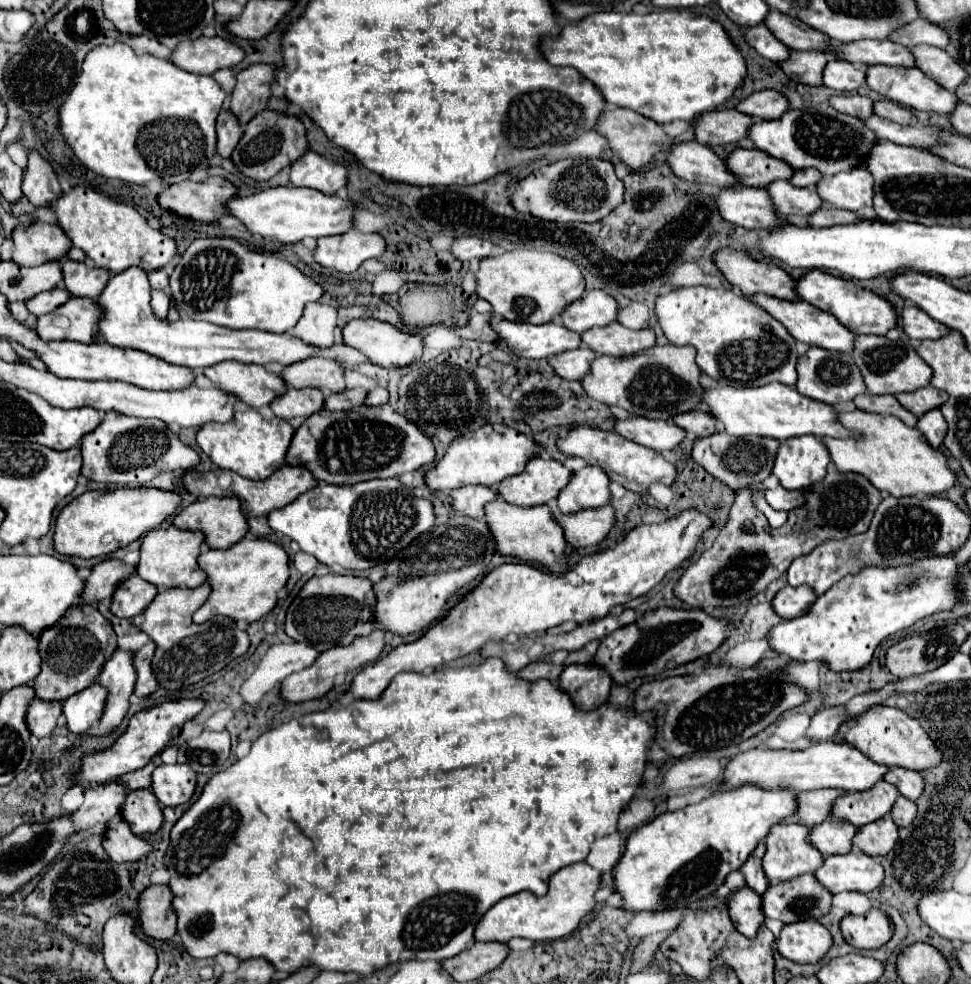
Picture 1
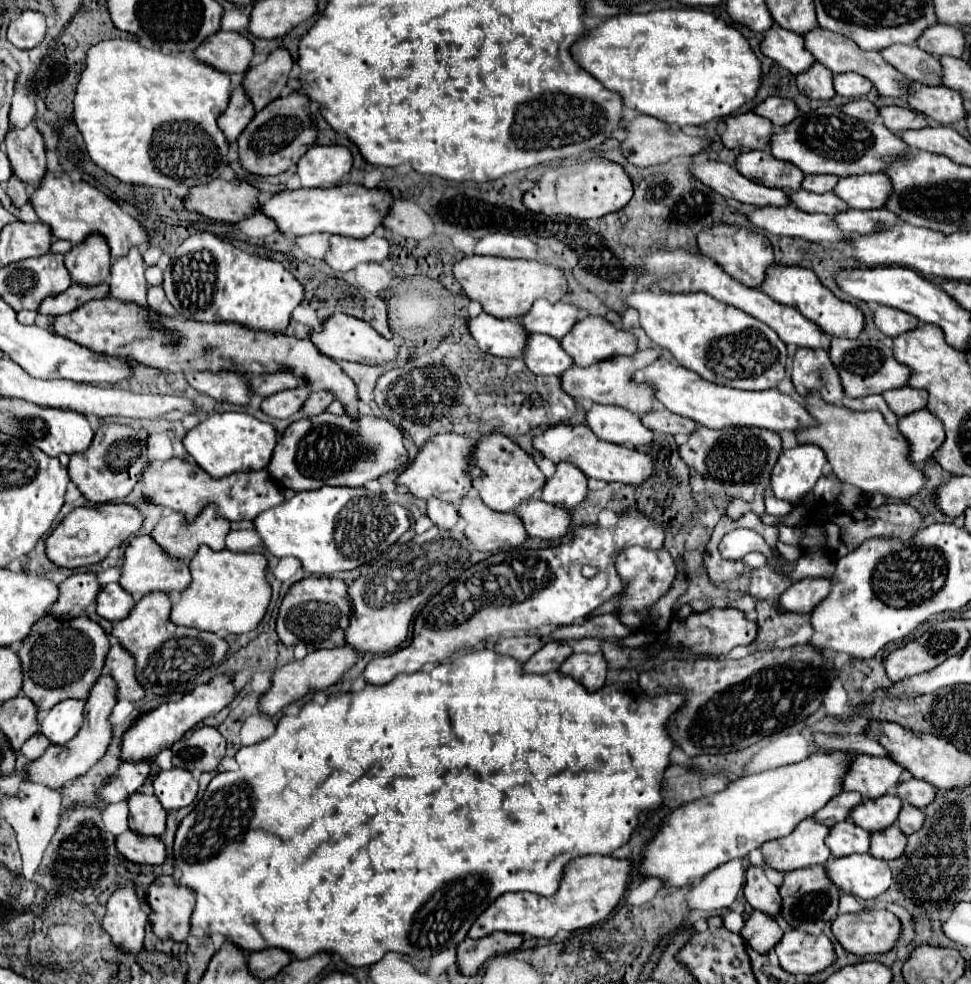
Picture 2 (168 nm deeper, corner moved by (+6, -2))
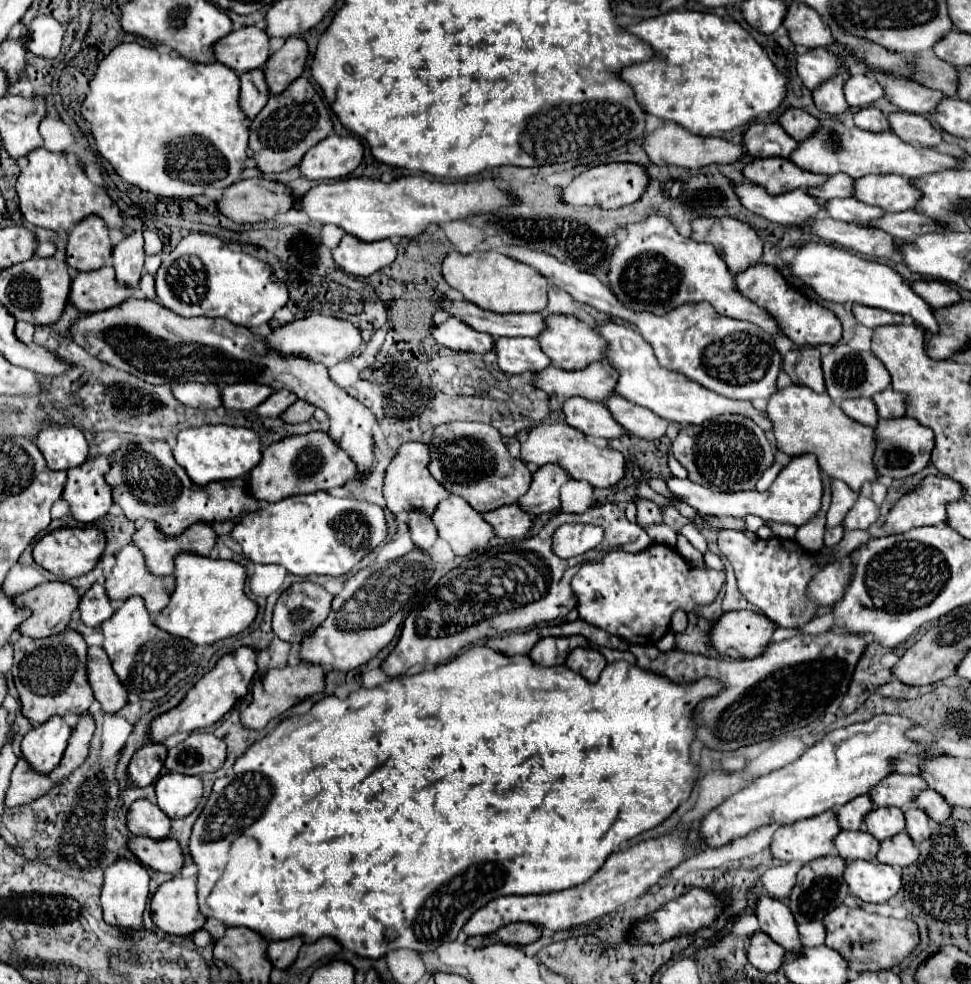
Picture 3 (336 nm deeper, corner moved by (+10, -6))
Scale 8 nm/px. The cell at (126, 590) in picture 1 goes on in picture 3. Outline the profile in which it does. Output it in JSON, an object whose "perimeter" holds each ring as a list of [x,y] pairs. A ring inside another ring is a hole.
{"perimeter":[[[98,582],[80,598],[78,610],[80,610],[80,620],[90,628],[98,628],[104,620],[108,620],[114,614],[114,606],[106,596],[104,586]]]}

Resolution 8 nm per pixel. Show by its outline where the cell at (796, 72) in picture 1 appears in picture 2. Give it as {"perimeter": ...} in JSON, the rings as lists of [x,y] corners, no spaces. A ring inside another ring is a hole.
{"perimeter":[[[814,62],[806,74],[796,74],[796,84],[802,94],[816,100],[830,100],[836,92],[832,88],[832,72],[822,66],[820,62]]]}

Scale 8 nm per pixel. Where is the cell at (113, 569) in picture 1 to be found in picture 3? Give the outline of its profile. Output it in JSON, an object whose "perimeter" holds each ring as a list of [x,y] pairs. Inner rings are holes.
{"perimeter":[[[50,580],[50,582],[42,582],[40,586],[16,594],[14,596],[14,604],[18,608],[30,608],[32,616],[26,618],[26,622],[22,622],[22,626],[18,626],[20,636],[30,636],[30,638],[46,638],[50,634],[60,634],[68,622],[70,622],[70,614],[78,608],[80,602],[80,594],[74,586],[70,586],[68,582],[60,582],[60,580]]]}

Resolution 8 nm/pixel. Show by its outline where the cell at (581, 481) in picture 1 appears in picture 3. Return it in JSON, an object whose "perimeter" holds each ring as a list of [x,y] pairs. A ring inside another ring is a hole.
{"perimeter":[[[558,464],[540,466],[532,474],[530,490],[522,498],[518,498],[516,504],[530,516],[558,512],[560,510],[560,498],[558,498],[560,486],[566,484],[568,480],[570,480],[570,476]]]}

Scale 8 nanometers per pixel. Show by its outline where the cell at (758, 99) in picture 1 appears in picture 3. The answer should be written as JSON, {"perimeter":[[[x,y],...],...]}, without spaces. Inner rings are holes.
{"perimeter":[[[790,108],[786,110],[782,116],[780,116],[780,126],[798,142],[810,138],[810,134],[814,134],[814,130],[818,130],[820,126],[820,120],[810,116],[808,112],[804,110],[796,110],[796,108]]]}

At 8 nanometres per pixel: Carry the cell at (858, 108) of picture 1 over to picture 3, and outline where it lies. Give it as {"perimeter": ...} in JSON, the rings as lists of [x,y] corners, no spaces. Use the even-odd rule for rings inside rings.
{"perimeter":[[[862,108],[856,116],[854,116],[854,124],[862,130],[870,130],[870,132],[886,132],[890,130],[888,118],[878,110],[878,108]]]}

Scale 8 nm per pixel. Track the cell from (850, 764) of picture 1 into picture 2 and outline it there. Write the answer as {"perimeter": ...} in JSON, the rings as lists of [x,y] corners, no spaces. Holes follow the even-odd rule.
{"perimeter":[[[854,754],[846,778],[842,778],[842,786],[844,790],[860,792],[864,798],[878,798],[892,792],[904,774],[904,768],[890,758]]]}

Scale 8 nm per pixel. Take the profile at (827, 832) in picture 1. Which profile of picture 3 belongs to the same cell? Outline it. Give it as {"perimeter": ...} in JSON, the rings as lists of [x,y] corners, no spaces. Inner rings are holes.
{"perimeter":[[[842,830],[836,836],[836,848],[846,862],[854,862],[854,860],[876,862],[880,842],[868,830],[856,830],[856,832]]]}

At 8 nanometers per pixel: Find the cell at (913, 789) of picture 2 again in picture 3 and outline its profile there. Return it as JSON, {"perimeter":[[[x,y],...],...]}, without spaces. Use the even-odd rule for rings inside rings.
{"perimeter":[[[924,790],[920,796],[916,796],[914,804],[922,808],[934,822],[946,822],[952,814],[952,806],[934,790]]]}

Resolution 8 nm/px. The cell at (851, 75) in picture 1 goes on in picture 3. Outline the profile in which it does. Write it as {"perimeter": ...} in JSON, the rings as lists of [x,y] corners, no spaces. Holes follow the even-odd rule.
{"perimeter":[[[854,74],[844,86],[844,96],[850,106],[864,108],[864,106],[870,106],[872,102],[884,98],[884,88],[872,76]]]}

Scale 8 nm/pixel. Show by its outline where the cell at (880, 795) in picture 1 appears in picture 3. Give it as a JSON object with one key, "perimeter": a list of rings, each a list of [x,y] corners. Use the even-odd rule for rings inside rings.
{"perimeter":[[[874,808],[866,820],[866,830],[880,842],[906,832],[906,818],[900,808]]]}

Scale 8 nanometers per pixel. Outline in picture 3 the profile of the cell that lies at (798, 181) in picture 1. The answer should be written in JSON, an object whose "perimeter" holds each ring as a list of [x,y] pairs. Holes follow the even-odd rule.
{"perimeter":[[[834,174],[828,178],[826,184],[818,188],[810,188],[806,192],[820,198],[822,202],[828,202],[832,198],[846,198],[846,196],[852,196],[854,192],[854,178],[850,178],[848,174]]]}

